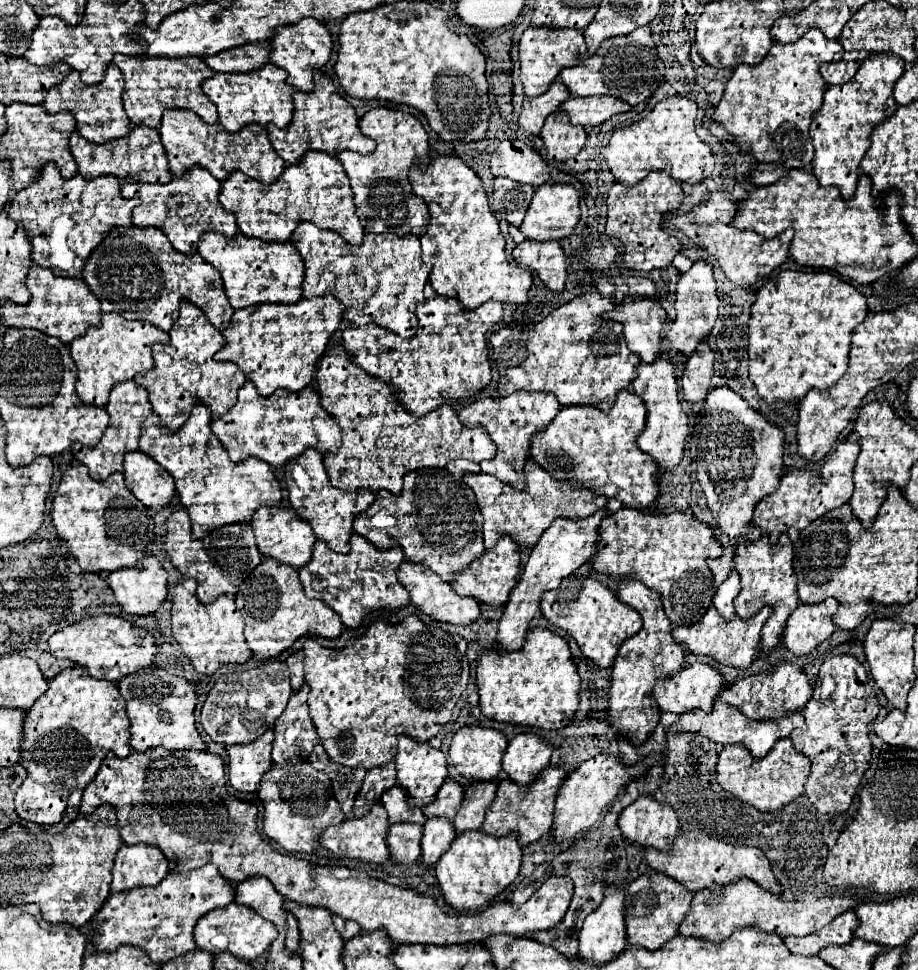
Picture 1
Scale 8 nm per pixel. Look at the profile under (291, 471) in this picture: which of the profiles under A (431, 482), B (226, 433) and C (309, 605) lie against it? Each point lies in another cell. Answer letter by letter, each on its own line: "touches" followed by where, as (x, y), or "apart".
A: touches (362, 512)
B: touches (303, 452)
C: apart

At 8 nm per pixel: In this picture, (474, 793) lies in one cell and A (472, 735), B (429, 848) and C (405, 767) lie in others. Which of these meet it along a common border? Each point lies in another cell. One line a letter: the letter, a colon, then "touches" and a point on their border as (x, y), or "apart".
A: touches (485, 780)
B: touches (453, 828)
C: apart

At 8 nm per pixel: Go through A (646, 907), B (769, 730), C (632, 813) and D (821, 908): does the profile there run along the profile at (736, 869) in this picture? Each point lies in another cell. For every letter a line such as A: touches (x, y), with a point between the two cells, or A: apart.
A: touches (673, 880)
B: apart
C: touches (663, 851)
D: touches (739, 880)

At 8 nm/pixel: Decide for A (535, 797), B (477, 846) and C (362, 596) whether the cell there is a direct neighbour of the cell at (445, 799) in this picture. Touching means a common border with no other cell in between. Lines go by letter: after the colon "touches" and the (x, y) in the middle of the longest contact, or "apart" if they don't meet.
A: apart
B: apart
C: apart

